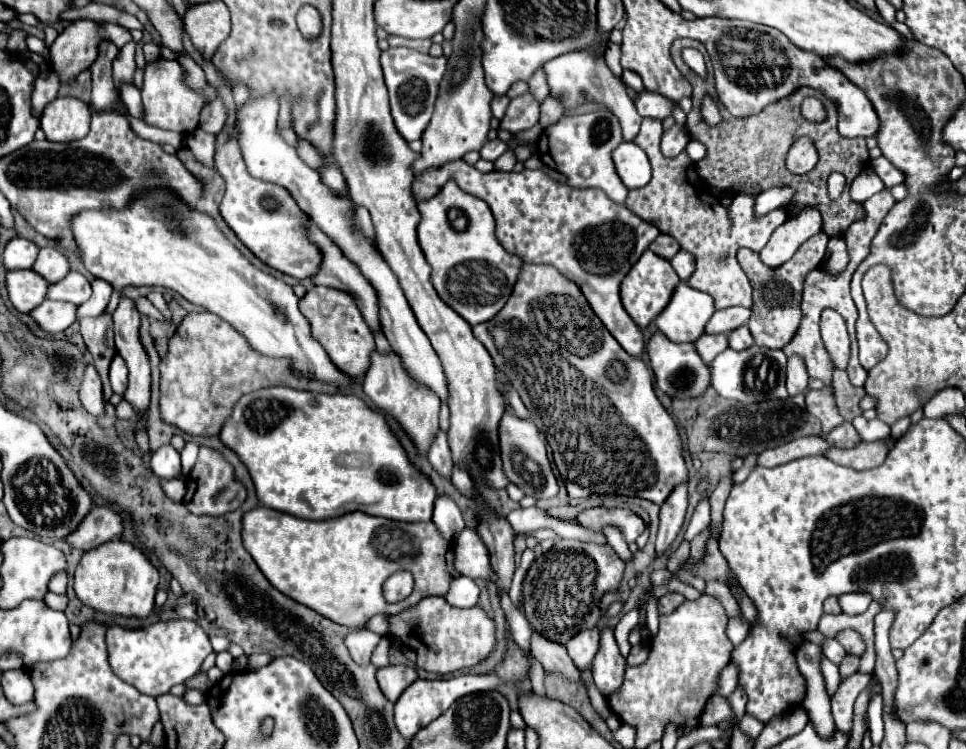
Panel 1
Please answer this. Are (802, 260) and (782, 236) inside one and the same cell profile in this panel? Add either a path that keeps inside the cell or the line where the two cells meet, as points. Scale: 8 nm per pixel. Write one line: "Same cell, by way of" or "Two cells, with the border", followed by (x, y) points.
Two cells, with the border (758, 251), (762, 262), (765, 262), (772, 268), (780, 267), (795, 255), (797, 249), (807, 239), (823, 230)

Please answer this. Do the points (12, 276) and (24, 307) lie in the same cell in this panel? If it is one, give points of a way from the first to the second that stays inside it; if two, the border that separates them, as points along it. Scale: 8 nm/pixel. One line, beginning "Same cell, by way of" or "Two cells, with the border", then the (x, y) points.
Same cell, by way of (18, 292)

